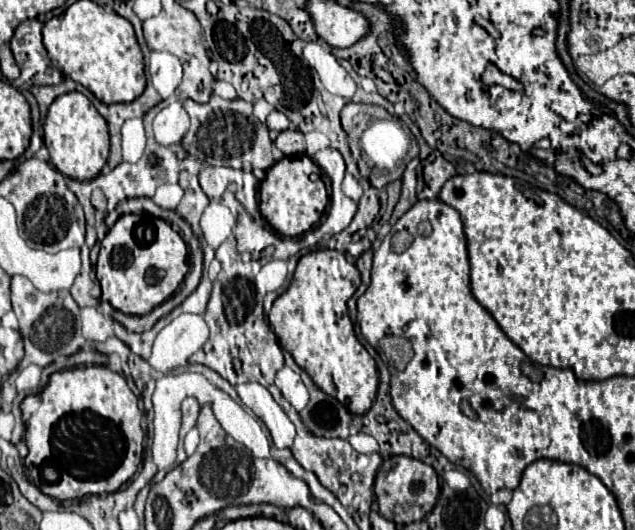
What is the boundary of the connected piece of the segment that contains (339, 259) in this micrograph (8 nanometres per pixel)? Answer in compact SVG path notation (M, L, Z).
M317 250L297 262L291 286L273 302L267 316L279 344L293 356L297 366L351 414L365 414L371 408L379 384L375 360L357 340L347 312L347 300L359 286L359 270L345 254L337 250Z

